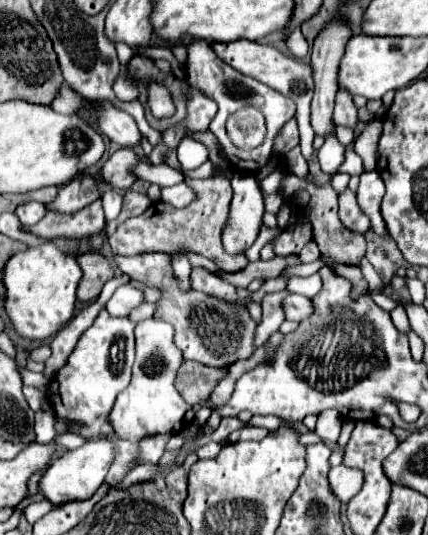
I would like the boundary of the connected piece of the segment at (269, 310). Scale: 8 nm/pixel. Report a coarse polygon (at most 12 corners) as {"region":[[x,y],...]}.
{"region":[[287,289],[265,295],[255,347],[263,345],[285,321]]}

